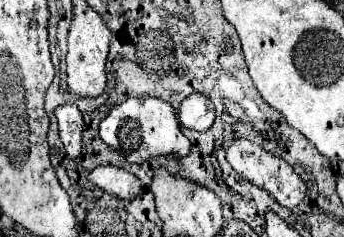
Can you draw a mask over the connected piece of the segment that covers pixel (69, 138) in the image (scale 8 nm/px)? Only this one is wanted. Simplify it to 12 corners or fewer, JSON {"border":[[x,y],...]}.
{"border":[[75,104],[55,110],[67,156],[81,154],[83,114]]}

